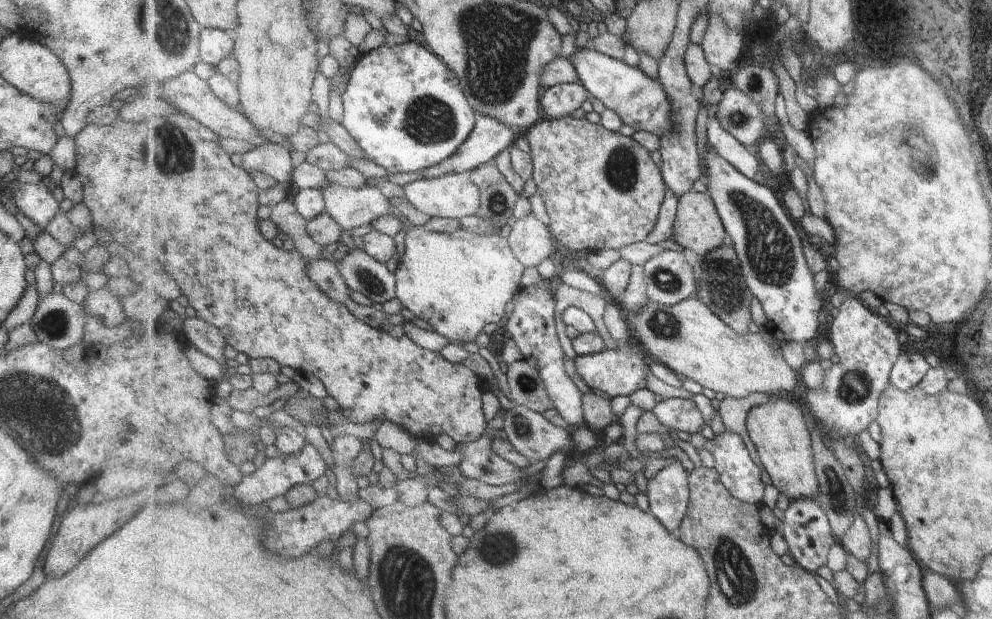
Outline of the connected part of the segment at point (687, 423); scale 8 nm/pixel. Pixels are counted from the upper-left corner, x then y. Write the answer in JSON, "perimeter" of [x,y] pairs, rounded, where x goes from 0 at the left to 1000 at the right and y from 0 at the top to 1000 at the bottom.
{"perimeter":[[[674,643],[662,651],[658,666],[674,698],[692,696],[695,701],[703,701],[707,700],[711,688],[707,662],[698,646]]]}

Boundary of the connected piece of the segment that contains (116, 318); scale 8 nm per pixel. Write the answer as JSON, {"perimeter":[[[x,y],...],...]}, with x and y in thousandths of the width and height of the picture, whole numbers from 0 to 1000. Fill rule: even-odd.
{"perimeter":[[[106,462],[98,468],[90,468],[83,496],[86,507],[98,512],[105,528],[128,525],[121,485],[113,478]]]}

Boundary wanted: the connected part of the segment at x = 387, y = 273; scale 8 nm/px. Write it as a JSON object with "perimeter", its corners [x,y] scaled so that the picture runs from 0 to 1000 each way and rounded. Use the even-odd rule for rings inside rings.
{"perimeter":[[[363,396],[358,404],[353,404],[341,425],[342,438],[350,459],[356,470],[368,477],[376,489],[388,491],[400,481],[399,478],[399,443],[394,439],[390,428],[373,414]]]}

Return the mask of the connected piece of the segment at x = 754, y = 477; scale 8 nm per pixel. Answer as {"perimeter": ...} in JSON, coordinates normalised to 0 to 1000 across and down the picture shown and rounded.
{"perimeter":[[[733,693],[718,709],[718,733],[727,779],[745,809],[767,819],[772,785],[767,775],[765,753],[755,737],[751,711]]]}

